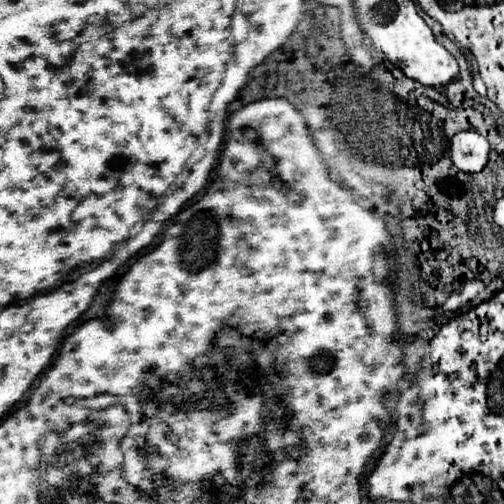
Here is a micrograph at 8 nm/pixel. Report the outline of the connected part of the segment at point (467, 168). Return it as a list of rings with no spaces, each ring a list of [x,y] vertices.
[[[463,130],[451,140],[451,160],[463,172],[481,172],[489,162],[489,140],[479,134],[479,154],[477,154],[477,134],[471,130]]]

